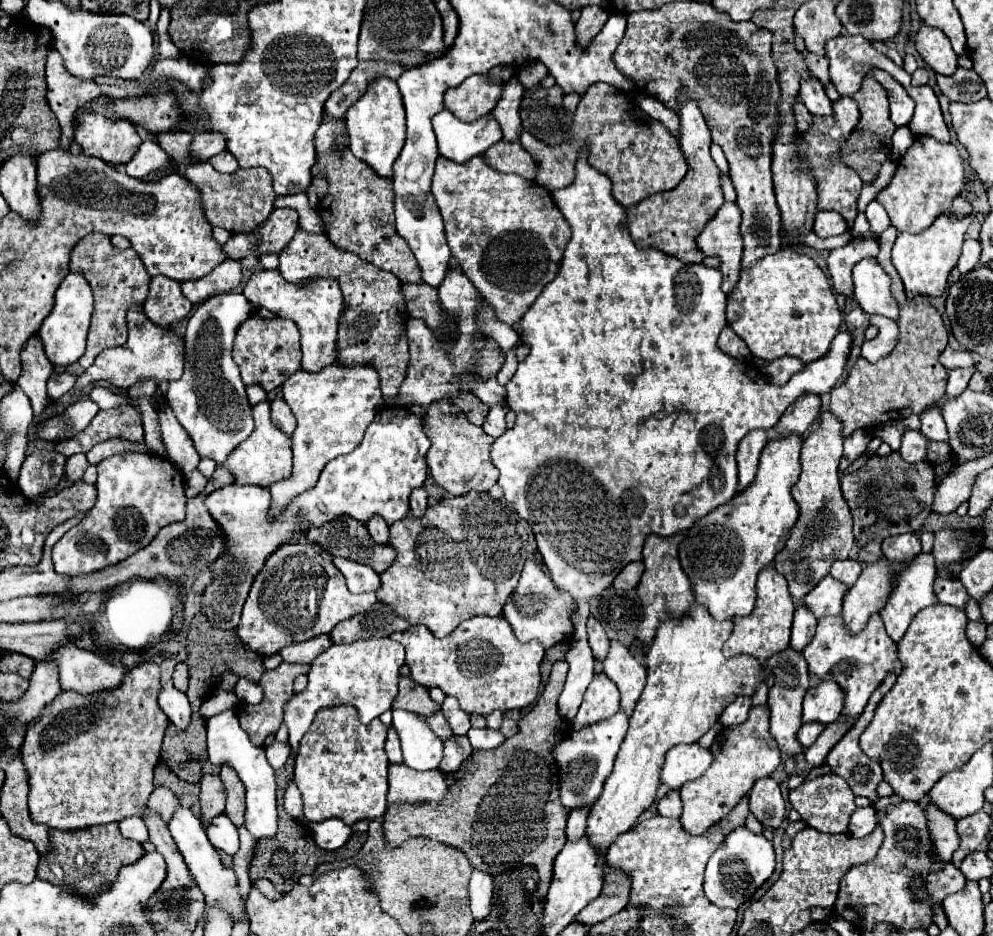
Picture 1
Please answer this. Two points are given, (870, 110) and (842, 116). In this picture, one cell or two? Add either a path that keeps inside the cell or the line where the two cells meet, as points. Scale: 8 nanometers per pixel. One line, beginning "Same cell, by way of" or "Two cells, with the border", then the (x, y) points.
Two cells, with the border (853, 97), (860, 112), (860, 120), (855, 131), (849, 136), (841, 158), (846, 165), (849, 165), (849, 168), (857, 172), (864, 184)

